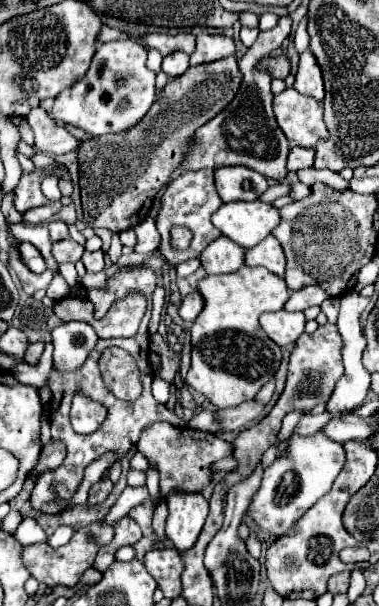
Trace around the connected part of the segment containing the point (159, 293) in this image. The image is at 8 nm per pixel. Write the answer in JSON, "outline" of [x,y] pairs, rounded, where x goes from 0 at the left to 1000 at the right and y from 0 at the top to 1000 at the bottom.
{"outline":[[[412,474],[401,485],[401,517],[391,536],[391,545],[396,551],[412,550],[417,545],[433,502],[435,479],[427,474]]]}

